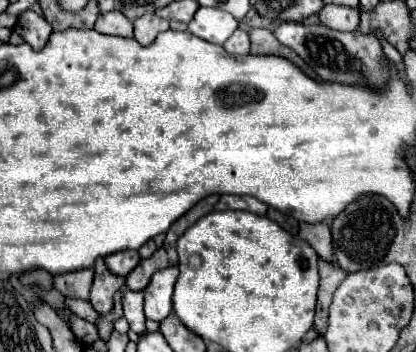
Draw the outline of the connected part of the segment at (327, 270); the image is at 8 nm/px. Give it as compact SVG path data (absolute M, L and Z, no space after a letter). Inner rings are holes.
M318 260L318 270L320 270L320 286L318 286L318 304L316 304L316 328L318 334L322 336L326 330L326 320L328 320L328 306L332 302L332 294L338 288L338 284L346 278L346 270L342 270L338 264L328 262L328 260Z

